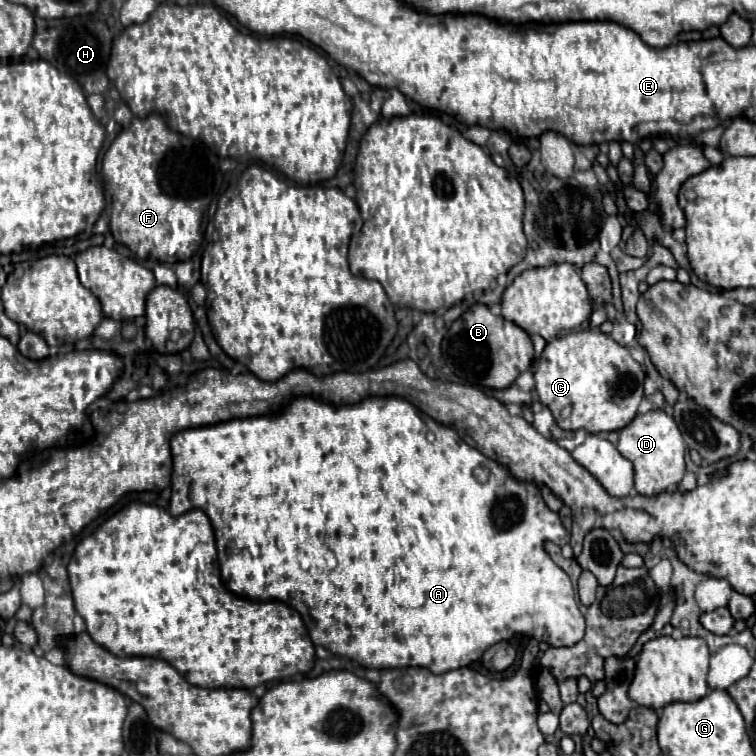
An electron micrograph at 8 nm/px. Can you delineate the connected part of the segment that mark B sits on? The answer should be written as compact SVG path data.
M474 304L452 322L442 342L444 364L466 384L486 388L508 388L516 376L530 368L534 348L530 336L514 322L494 316L484 304Z

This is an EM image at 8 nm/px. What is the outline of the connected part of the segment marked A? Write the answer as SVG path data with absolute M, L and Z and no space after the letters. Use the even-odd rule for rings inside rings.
M294 398L282 416L254 416L218 422L212 426L188 428L178 432L170 446L174 458L170 514L180 516L192 508L202 508L216 534L220 574L224 586L244 598L252 600L280 600L292 604L310 630L314 644L322 644L334 654L348 656L360 666L368 668L404 668L424 666L436 674L456 670L466 664L468 656L480 656L486 648L512 634L526 634L550 646L574 646L584 636L584 616L574 600L574 588L568 574L558 568L544 552L544 542L568 542L568 532L556 512L548 510L538 486L526 486L512 480L504 470L488 460L482 452L468 446L462 438L454 438L456 430L424 418L410 402L400 398L366 398L352 406L332 406L314 398ZM484 464L490 470L488 482L480 482L474 470ZM250 544L258 544L258 552L250 554Z

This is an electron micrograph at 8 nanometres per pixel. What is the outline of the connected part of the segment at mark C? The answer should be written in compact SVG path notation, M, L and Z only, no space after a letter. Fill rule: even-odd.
M598 328L552 338L534 372L538 398L546 408L550 408L556 424L562 430L584 428L590 434L618 432L628 426L644 398L644 378L646 374L632 358L630 350ZM564 408L570 408L568 418L560 416Z

